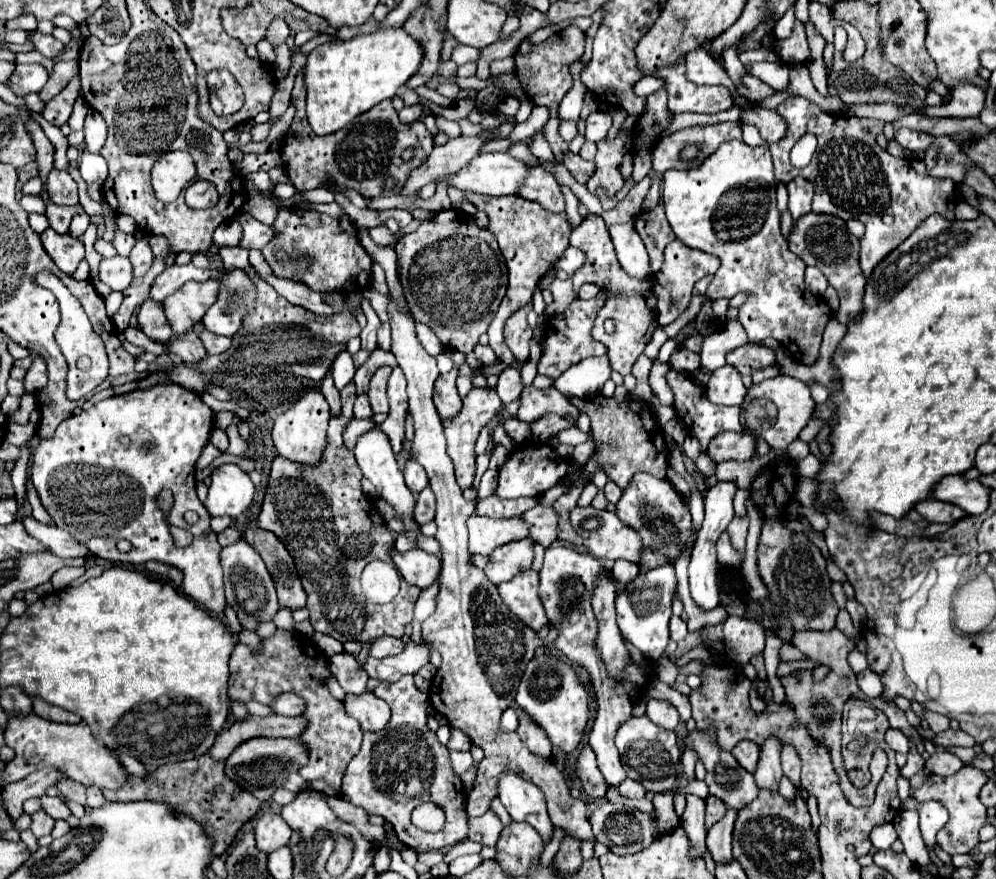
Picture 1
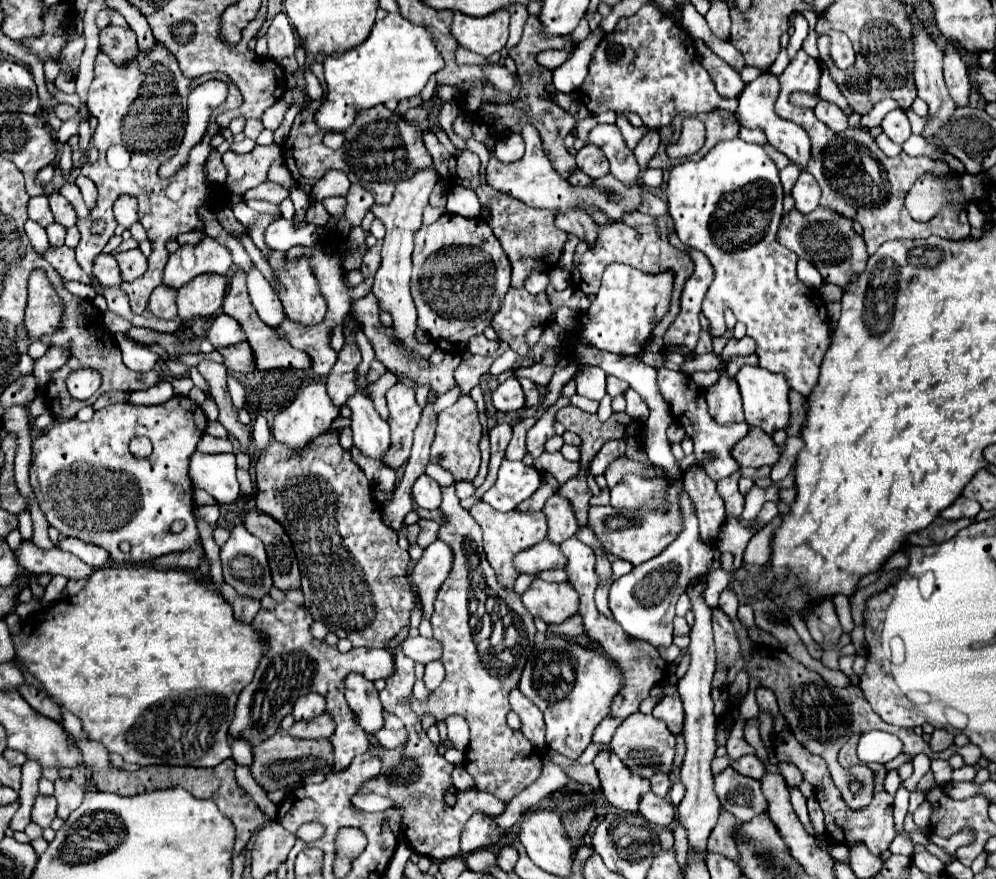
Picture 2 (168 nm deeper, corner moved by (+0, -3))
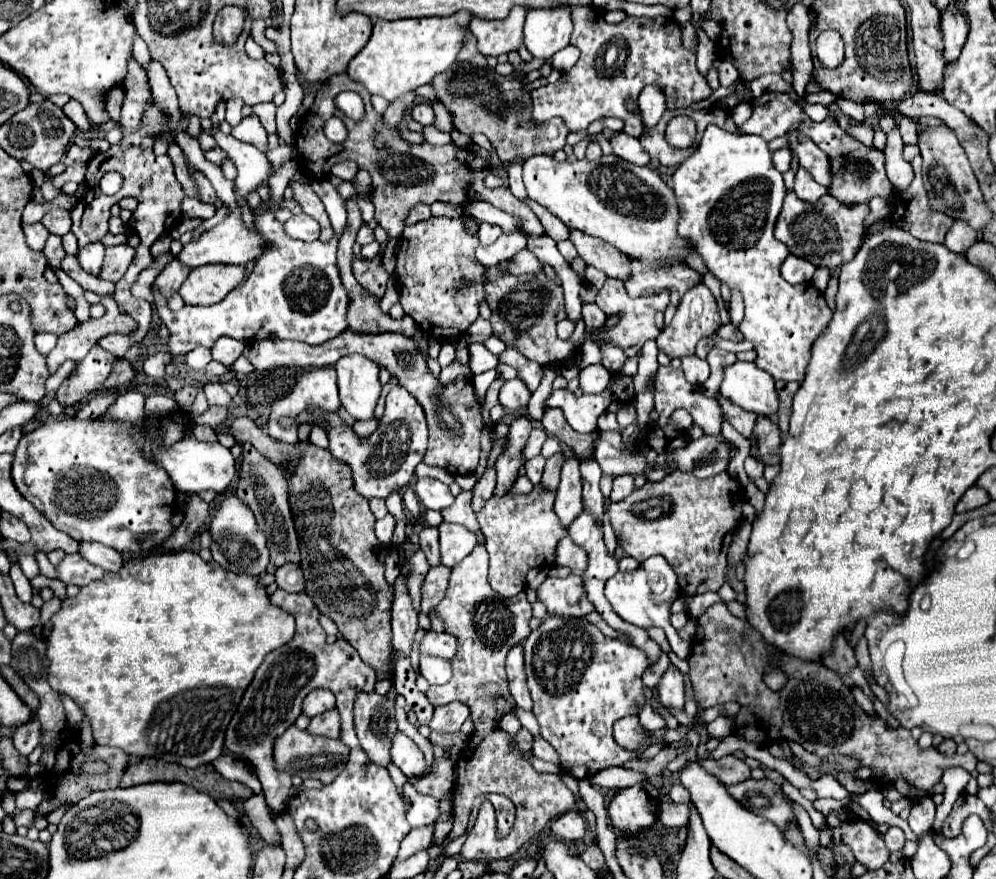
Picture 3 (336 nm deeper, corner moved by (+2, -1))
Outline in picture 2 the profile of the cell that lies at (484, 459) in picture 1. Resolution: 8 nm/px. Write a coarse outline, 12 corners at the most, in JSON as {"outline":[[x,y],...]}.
{"outline":[[502,422],[490,430],[490,468],[484,484],[482,496],[494,482],[512,438],[512,426]]}

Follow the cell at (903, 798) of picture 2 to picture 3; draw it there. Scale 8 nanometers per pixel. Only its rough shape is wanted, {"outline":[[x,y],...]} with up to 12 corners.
{"outline":[[890,826],[884,842],[890,852],[904,848],[906,836],[902,828]]}

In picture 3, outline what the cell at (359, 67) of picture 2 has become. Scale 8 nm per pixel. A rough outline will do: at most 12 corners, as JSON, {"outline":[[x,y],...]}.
{"outline":[[472,14],[376,20],[348,76],[394,100],[444,72]]}

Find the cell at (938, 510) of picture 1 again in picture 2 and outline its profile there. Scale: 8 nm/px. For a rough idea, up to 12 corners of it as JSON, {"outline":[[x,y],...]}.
{"outline":[[958,498],[940,512],[946,520],[974,518],[980,512],[976,500]]}

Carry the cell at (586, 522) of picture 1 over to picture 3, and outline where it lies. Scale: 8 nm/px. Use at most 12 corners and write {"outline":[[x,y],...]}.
{"outline":[[676,470],[612,502],[628,556],[718,592],[742,520],[728,472]]}

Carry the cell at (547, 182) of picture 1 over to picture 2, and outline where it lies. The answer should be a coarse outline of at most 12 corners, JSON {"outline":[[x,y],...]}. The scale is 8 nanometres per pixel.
{"outline":[[580,208],[556,212],[556,226],[590,246],[598,224]]}

